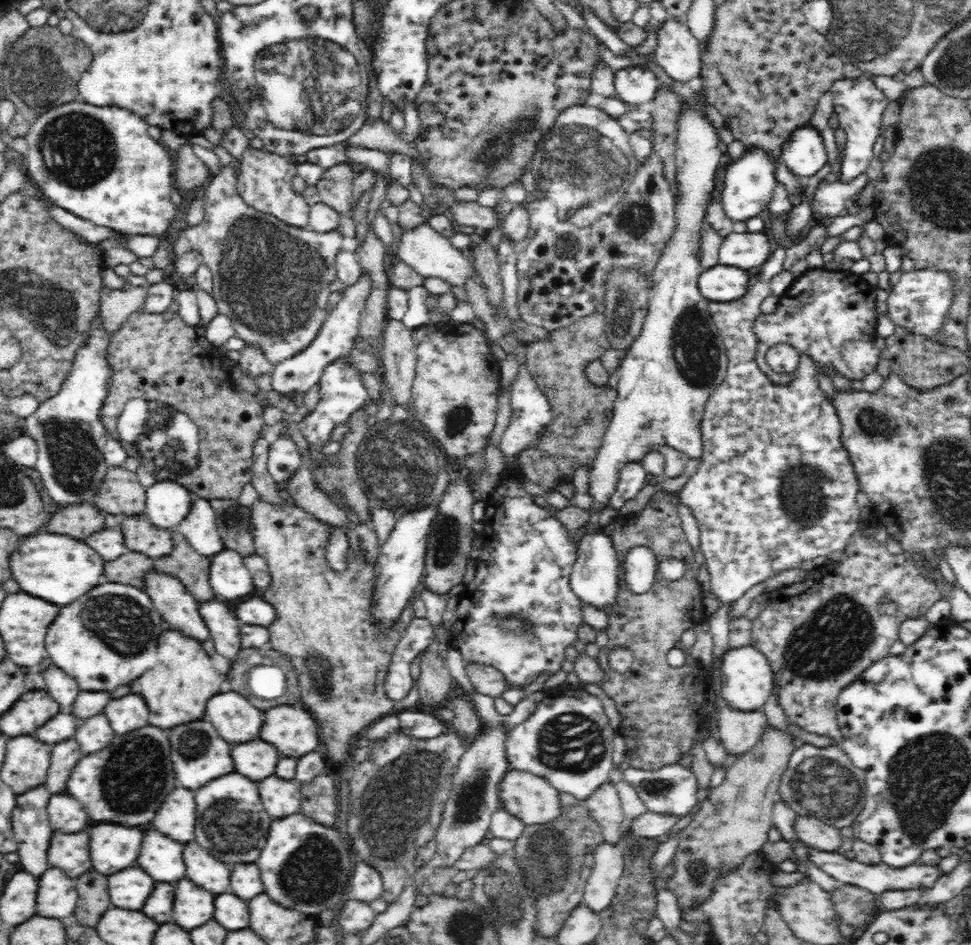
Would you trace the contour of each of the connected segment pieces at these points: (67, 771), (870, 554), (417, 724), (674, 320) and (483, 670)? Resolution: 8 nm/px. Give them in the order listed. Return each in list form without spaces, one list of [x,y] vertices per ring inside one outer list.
[[[76,739],[66,740],[53,745],[51,756],[52,764],[48,768],[48,780],[46,780],[46,788],[50,792],[62,792],[66,788],[66,782],[74,770],[74,766],[78,764],[78,760],[82,756],[86,756],[80,752]]]
[[[860,526],[857,532],[852,535],[851,542],[844,548],[847,556],[840,561],[828,560],[817,570],[812,570],[806,574],[802,582],[796,582],[785,587],[776,589],[776,598],[759,613],[759,616],[752,622],[751,644],[755,646],[759,652],[762,652],[771,665],[775,675],[775,686],[778,686],[778,702],[785,715],[790,722],[797,724],[802,730],[812,732],[812,734],[820,734],[820,736],[829,736],[833,742],[840,742],[842,731],[836,718],[836,704],[840,692],[845,686],[852,684],[853,680],[857,679],[865,669],[874,664],[882,657],[890,656],[890,648],[897,640],[899,640],[900,625],[904,620],[917,617],[918,615],[926,614],[927,610],[937,601],[942,598],[940,589],[932,582],[928,583],[921,572],[916,568],[916,565],[909,559],[909,555],[896,554],[892,555],[885,547],[874,538],[874,535],[864,536],[864,528]]]
[[[401,708],[396,715],[399,718],[399,730],[410,738],[431,739],[451,731],[449,725],[430,713],[410,712]]]
[[[681,102],[676,122],[676,138],[676,231],[652,272],[652,285],[648,287],[654,291],[654,296],[648,302],[648,314],[644,318],[642,332],[626,350],[617,372],[619,380],[615,388],[617,396],[613,402],[611,424],[589,469],[590,480],[586,493],[592,498],[592,505],[588,510],[590,514],[600,512],[608,506],[609,496],[612,496],[616,488],[621,468],[632,462],[641,462],[644,455],[654,451],[658,445],[672,445],[672,448],[691,458],[700,458],[704,448],[701,429],[704,406],[716,385],[719,385],[727,374],[727,348],[708,312],[708,300],[699,290],[699,277],[704,270],[699,258],[700,230],[704,224],[705,207],[709,201],[715,199],[714,179],[720,157],[723,155],[723,145],[719,140],[718,129],[700,113],[700,106],[696,105],[694,108],[685,102]]]
[[[465,664],[465,670],[469,674],[470,683],[479,694],[495,699],[502,697],[502,693],[511,688],[504,674],[496,668]]]

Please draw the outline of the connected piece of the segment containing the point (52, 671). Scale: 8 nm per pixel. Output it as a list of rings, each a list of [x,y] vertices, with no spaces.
[[[54,664],[43,670],[42,673],[44,682],[46,682],[46,692],[60,704],[62,712],[68,714],[70,704],[74,704],[74,700],[80,692],[76,680],[72,676],[68,676],[66,672],[62,672],[60,668],[56,668]]]

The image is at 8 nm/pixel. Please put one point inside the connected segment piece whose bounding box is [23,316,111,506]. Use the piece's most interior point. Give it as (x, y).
(67, 428)

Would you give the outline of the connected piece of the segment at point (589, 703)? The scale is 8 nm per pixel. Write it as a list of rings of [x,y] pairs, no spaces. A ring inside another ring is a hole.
[[[563,688],[558,692],[547,692],[547,696],[538,704],[532,716],[509,729],[504,741],[507,760],[511,769],[520,772],[530,772],[544,778],[556,790],[572,794],[579,801],[586,800],[601,784],[609,781],[613,769],[614,745],[612,739],[618,731],[610,727],[610,722],[604,713],[602,702],[588,694],[584,689]]]

